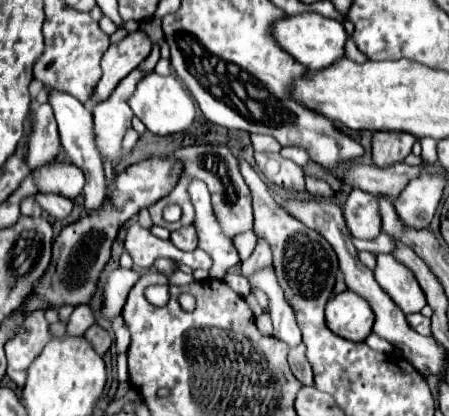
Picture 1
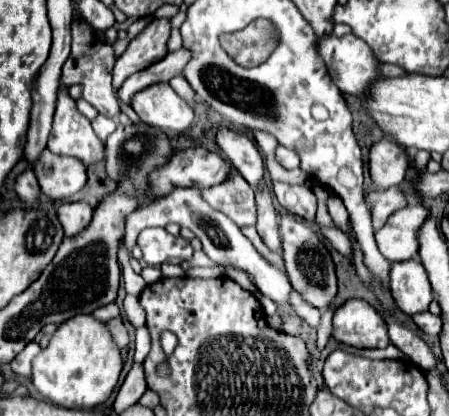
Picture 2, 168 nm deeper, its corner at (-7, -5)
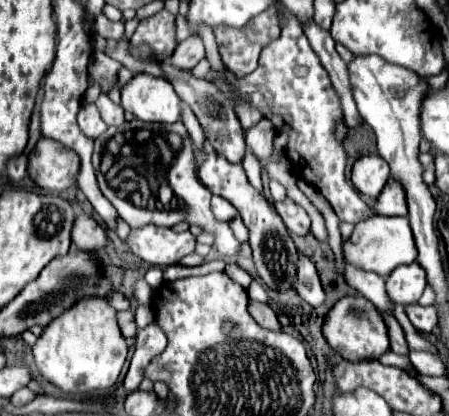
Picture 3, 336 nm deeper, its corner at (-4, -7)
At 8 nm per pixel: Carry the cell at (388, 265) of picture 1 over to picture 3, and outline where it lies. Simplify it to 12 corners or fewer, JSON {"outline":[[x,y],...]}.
{"outline":[[417,261],[393,269],[389,297],[399,305],[417,303],[425,271]]}

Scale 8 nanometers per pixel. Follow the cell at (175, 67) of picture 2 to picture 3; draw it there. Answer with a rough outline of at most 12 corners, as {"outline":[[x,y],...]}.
{"outline":[[193,35],[177,45],[169,63],[193,69],[205,57],[203,41]]}

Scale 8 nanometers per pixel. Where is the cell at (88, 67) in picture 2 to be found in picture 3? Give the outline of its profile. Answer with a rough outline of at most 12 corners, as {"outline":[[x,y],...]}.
{"outline":[[105,93],[95,101],[107,125],[121,125],[125,113]]}

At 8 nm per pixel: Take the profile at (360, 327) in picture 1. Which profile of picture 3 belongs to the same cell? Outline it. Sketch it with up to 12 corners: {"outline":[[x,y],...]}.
{"outline":[[363,295],[339,299],[323,321],[347,361],[389,351],[381,311]]}

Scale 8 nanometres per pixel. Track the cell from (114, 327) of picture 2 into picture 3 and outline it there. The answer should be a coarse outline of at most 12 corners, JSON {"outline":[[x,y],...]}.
{"outline":[[119,311],[121,333],[131,339],[137,333],[135,315],[131,311]]}

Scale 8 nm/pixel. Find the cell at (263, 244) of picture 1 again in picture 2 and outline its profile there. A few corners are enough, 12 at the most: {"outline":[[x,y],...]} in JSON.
{"outline":[[270,191],[256,193],[258,235],[280,251],[276,209]]}

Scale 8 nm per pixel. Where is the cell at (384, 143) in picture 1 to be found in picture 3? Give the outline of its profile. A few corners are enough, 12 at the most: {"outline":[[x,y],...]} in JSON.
{"outline":[[379,155],[355,161],[351,183],[361,195],[377,199],[389,179]]}

